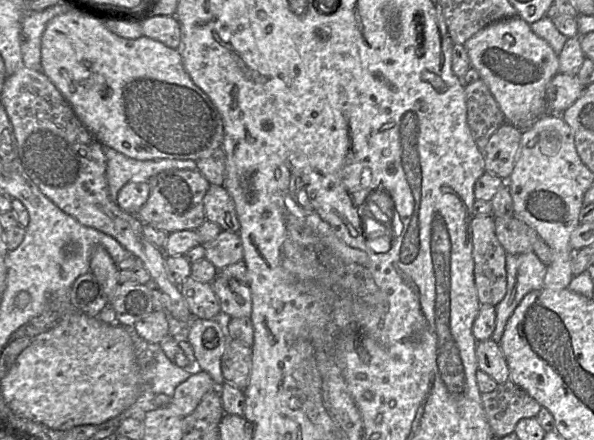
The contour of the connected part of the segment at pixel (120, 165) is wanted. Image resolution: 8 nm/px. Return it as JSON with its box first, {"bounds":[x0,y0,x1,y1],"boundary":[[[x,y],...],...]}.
{"bounds":[103,146,197,203],"boundary":[[[103,146],[103,151],[106,156],[106,178],[109,194],[115,203],[117,203],[120,189],[127,183],[148,183],[152,177],[169,169],[197,169],[196,162],[193,160],[161,159],[139,161],[107,146]]]}

